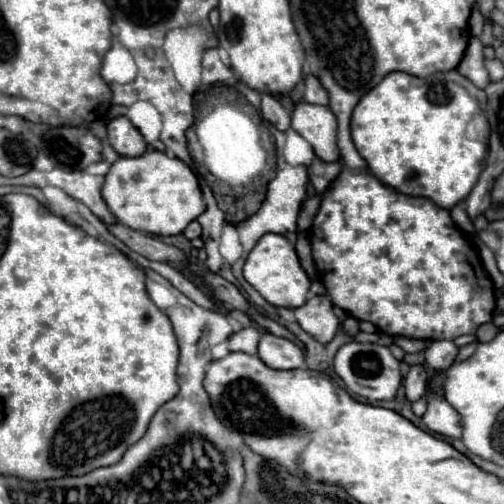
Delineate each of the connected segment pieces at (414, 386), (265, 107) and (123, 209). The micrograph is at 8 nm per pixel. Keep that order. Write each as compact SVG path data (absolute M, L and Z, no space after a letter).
M414 364L414 366L410 366L410 372L408 372L408 376L404 378L406 398L408 398L410 402L422 398L422 396L426 394L426 382L428 382L426 366L424 366L424 364Z
M262 94L262 116L270 124L274 124L278 130L288 130L290 128L290 114L270 94Z
M148 150L140 158L120 158L106 174L102 196L118 222L156 236L172 236L196 220L206 204L194 172L178 158L158 150Z

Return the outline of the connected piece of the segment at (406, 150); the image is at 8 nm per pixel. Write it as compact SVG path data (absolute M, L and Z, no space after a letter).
M390 72L374 90L362 96L352 112L352 140L356 150L362 154L372 174L386 186L406 194L432 200L444 210L452 210L456 204L466 200L478 174L482 172L486 158L486 144L470 140L466 136L468 122L480 114L480 104L460 84L448 80L444 74L432 74L428 78L414 78L402 72Z

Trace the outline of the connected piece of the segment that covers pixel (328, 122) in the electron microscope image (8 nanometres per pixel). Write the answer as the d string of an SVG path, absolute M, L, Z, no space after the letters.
M308 102L296 104L296 110L292 112L292 128L312 144L322 162L336 162L340 158L338 124L330 108Z

